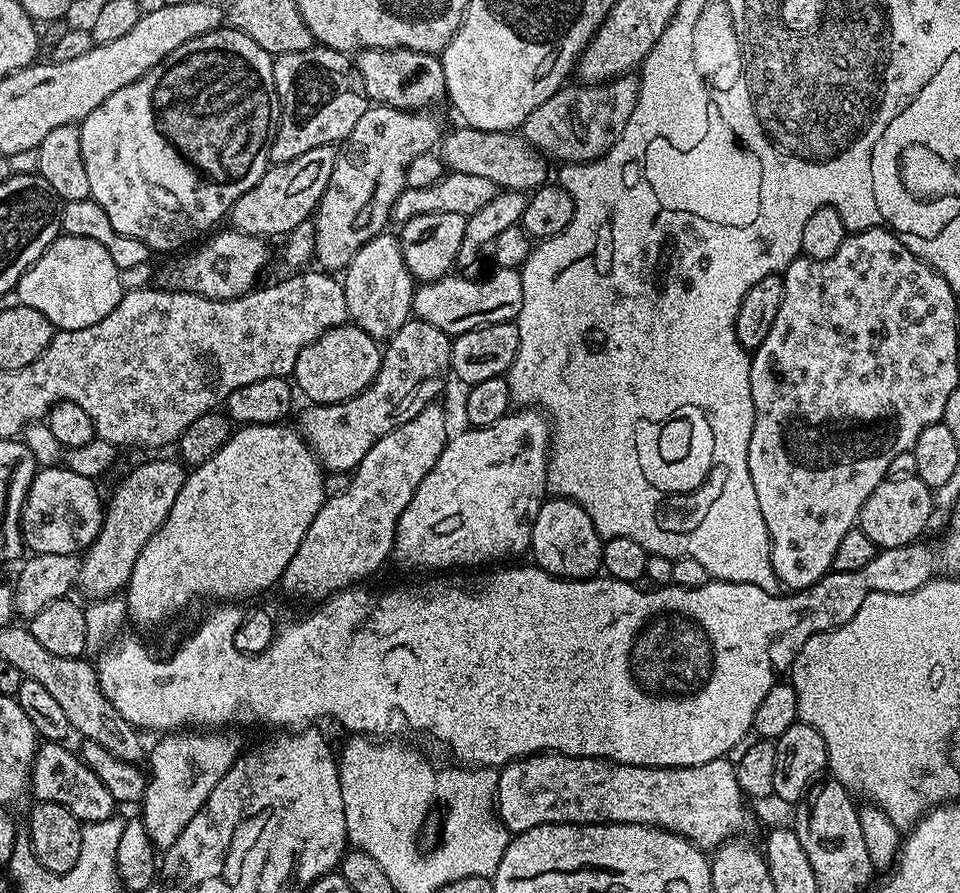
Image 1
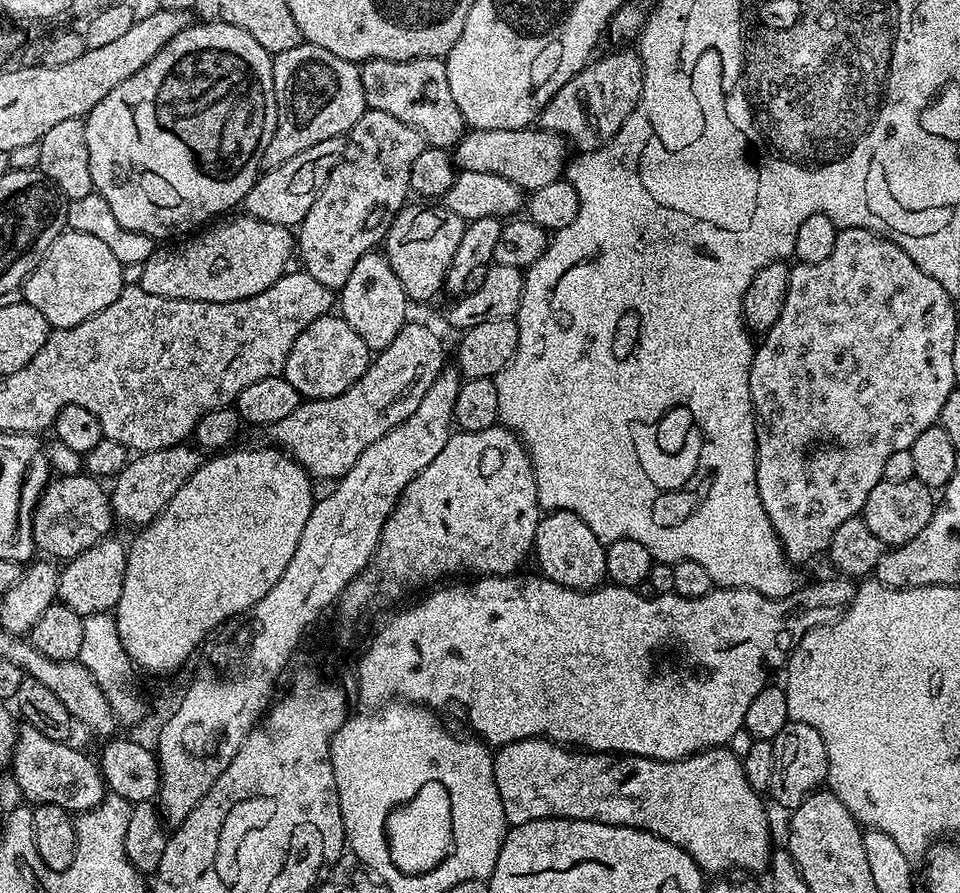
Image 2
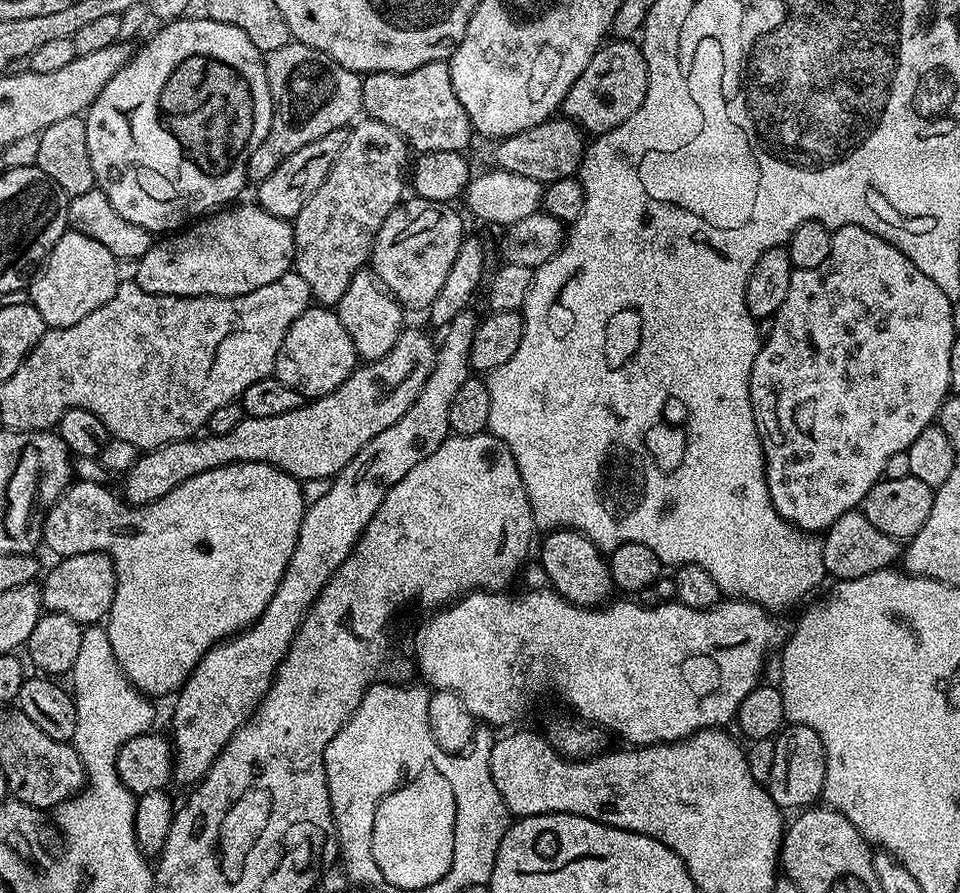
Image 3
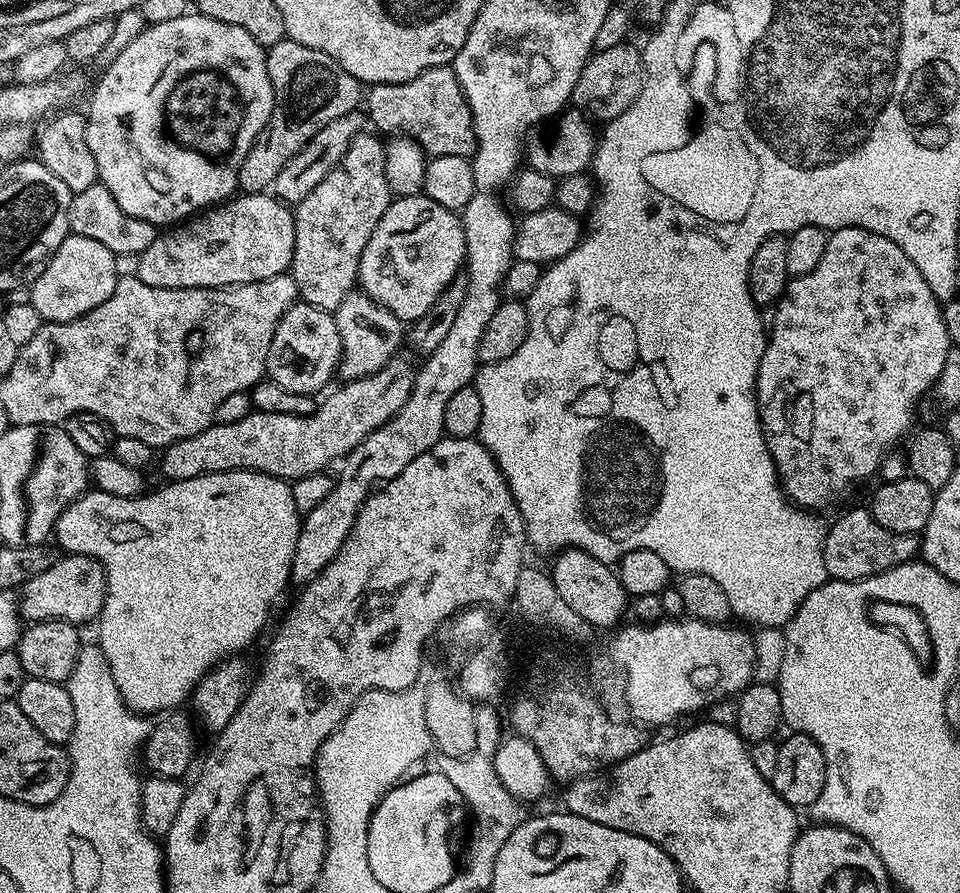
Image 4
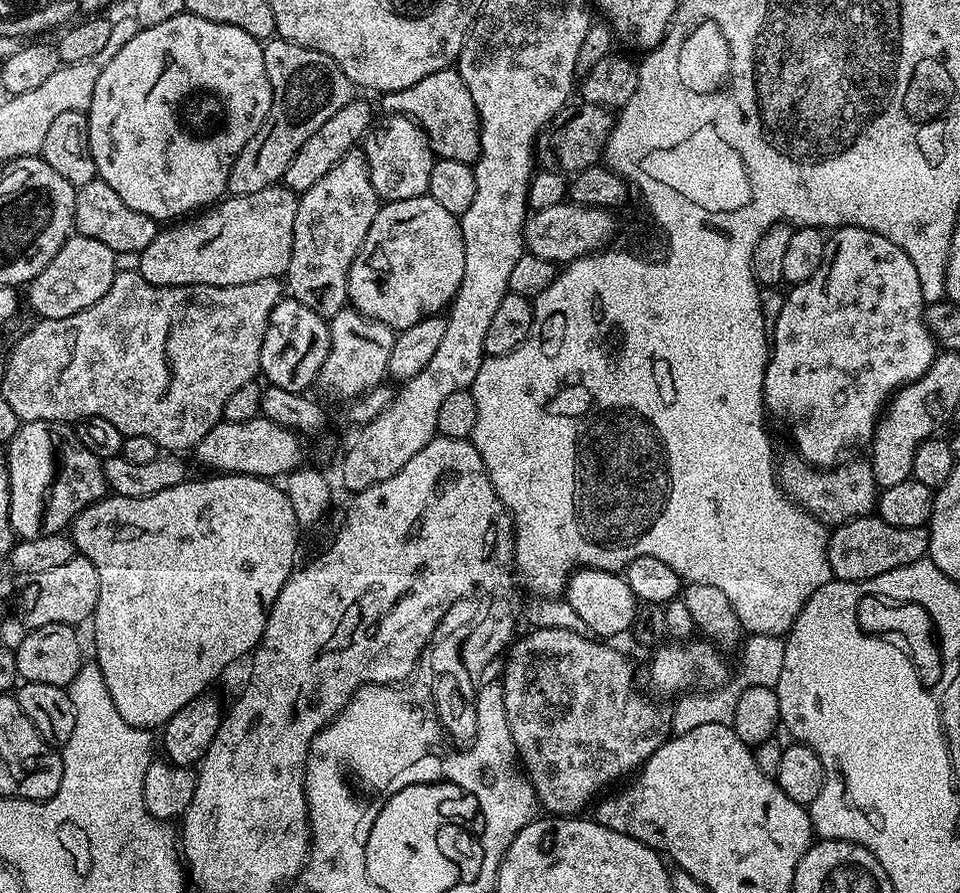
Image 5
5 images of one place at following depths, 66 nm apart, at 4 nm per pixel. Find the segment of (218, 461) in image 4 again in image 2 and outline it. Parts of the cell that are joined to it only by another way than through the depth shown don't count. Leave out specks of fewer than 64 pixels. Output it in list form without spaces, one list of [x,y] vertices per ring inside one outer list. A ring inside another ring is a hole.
[[[405,322],[402,330],[398,330],[394,342],[390,342],[390,346],[386,346],[371,357],[366,374],[362,374],[362,378],[354,382],[350,390],[325,400],[305,399],[297,408],[290,410],[286,418],[267,425],[266,432],[272,439],[269,441],[275,447],[287,452],[292,459],[297,460],[308,471],[309,476],[316,480],[337,481],[346,475],[350,466],[354,466],[354,462],[362,458],[362,450],[366,450],[366,446],[374,446],[374,442],[378,442],[382,434],[390,434],[394,426],[406,422],[406,418],[410,418],[410,414],[418,410],[426,390],[434,386],[434,378],[438,378],[438,374],[446,367],[444,344],[440,341],[439,334],[424,324],[412,323]],[[187,443],[133,455],[128,465],[111,481],[110,499],[113,513],[140,512],[139,523],[150,523],[168,505],[170,498],[174,498],[174,494],[178,494],[178,490],[182,490],[182,486],[196,473],[202,463],[201,457],[196,455],[197,449]]]

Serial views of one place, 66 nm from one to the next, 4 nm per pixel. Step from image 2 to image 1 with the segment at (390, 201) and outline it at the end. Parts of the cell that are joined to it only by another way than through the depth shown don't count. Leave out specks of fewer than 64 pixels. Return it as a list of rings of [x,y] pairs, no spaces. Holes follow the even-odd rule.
[[[385,104],[369,106],[366,114],[358,118],[354,130],[350,130],[347,140],[339,145],[334,162],[334,174],[320,199],[320,205],[314,213],[314,260],[323,271],[329,274],[339,273],[347,268],[349,262],[370,242],[370,238],[381,235],[390,224],[392,203],[405,190],[407,167],[418,155],[433,151],[441,143],[440,124],[428,110],[409,110],[391,108]]]

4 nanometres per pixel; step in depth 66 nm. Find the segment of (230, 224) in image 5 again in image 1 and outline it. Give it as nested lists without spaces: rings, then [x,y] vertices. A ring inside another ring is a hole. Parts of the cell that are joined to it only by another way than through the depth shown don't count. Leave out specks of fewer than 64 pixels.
[[[235,230],[227,231],[212,234],[217,236],[209,235],[197,252],[182,257],[173,268],[166,269],[163,283],[169,289],[193,292],[211,300],[236,300],[239,296],[253,291],[258,284],[256,279],[263,274],[264,267],[268,264],[269,241],[263,236],[251,236]]]

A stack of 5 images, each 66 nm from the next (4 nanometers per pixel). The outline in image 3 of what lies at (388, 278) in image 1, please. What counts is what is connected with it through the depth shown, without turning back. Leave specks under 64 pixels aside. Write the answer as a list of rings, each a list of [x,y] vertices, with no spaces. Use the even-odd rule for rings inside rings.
[[[368,266],[361,268],[358,274],[354,274],[354,278],[350,278],[350,286],[346,286],[346,294],[342,294],[342,298],[334,306],[334,311],[342,326],[346,326],[346,334],[350,334],[357,357],[364,362],[390,354],[394,342],[398,342],[400,333],[406,327],[405,309]]]

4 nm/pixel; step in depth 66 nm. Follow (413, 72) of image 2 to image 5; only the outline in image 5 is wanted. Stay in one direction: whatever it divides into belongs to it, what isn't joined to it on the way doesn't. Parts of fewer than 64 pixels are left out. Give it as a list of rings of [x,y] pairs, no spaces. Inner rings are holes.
[[[455,67],[443,68],[434,74],[426,74],[422,82],[414,82],[414,86],[406,86],[406,90],[394,90],[383,93],[379,97],[380,104],[388,116],[409,116],[419,124],[428,136],[428,144],[439,159],[453,159],[469,165],[475,165],[480,156],[480,119],[474,106],[474,98],[470,98],[470,90],[466,90],[466,82],[462,82],[459,71]]]

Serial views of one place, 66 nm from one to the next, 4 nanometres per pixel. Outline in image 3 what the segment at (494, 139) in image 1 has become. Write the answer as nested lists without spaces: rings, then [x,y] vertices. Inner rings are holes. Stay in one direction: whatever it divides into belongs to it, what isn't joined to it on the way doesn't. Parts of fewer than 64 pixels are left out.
[[[553,118],[543,120],[538,126],[530,126],[530,130],[505,136],[503,140],[495,141],[491,147],[491,163],[495,167],[514,174],[526,174],[526,178],[534,178],[539,184],[545,185],[558,178],[577,175],[580,160],[584,156],[586,136],[580,125],[572,120]]]

